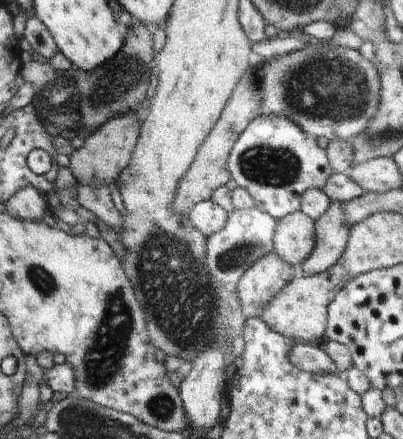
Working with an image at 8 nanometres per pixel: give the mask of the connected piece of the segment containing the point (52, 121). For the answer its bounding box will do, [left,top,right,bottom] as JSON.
[20,22,154,141]

